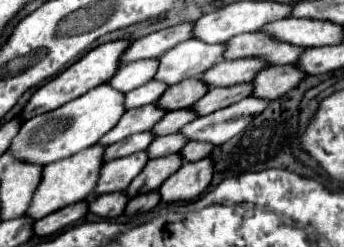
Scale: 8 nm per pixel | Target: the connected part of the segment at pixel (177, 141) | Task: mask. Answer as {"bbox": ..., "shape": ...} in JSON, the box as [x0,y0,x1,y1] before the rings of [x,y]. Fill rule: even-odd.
{"bbox":[147,132,189,158],"shape":[[[175,132],[175,134],[159,136],[159,140],[153,140],[153,144],[147,148],[147,152],[149,152],[149,158],[157,158],[157,156],[165,156],[165,154],[175,154],[187,142],[189,142],[189,138],[185,138],[185,134]]]}

